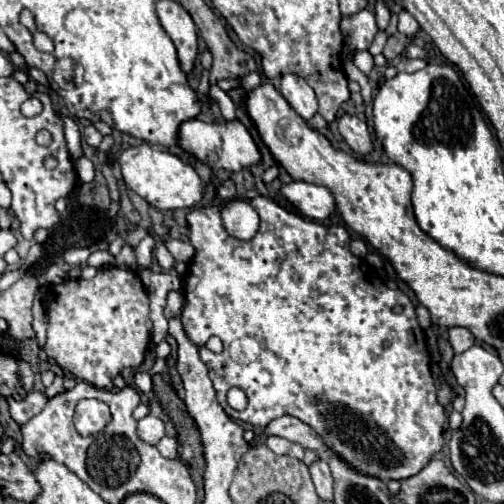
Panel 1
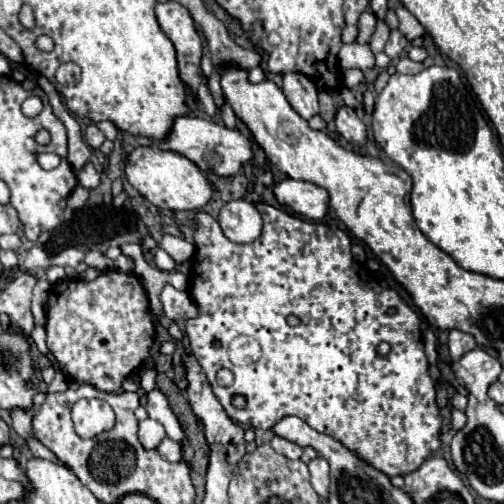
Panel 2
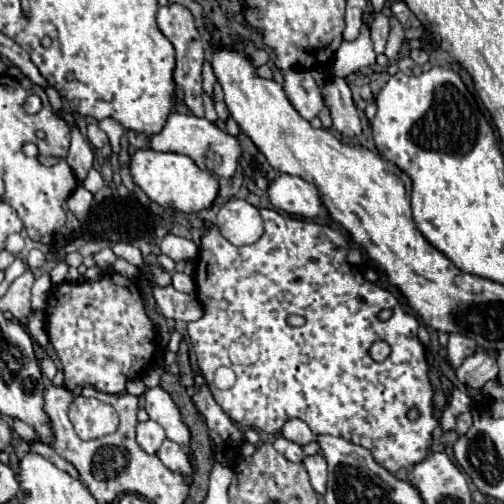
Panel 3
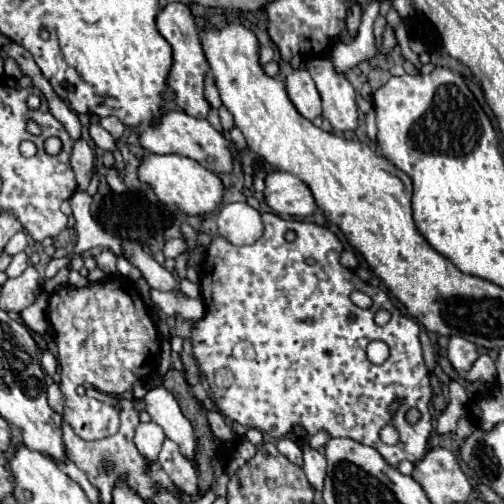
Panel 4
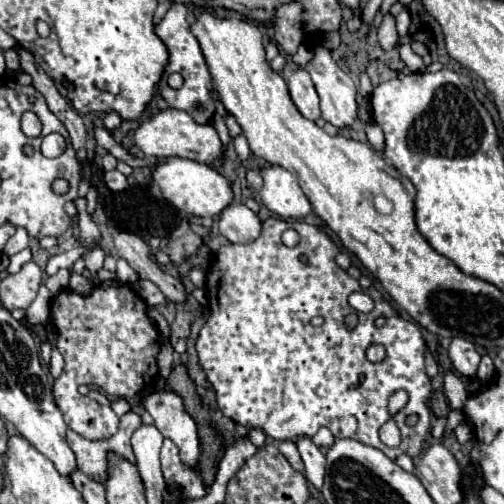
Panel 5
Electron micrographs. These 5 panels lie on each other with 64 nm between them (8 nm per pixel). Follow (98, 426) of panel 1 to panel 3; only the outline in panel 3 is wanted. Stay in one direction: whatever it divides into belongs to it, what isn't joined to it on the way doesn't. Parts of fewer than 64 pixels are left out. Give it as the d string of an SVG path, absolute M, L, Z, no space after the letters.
M74 398L70 404L70 416L68 418L70 418L76 434L82 440L100 438L100 436L116 432L116 428L118 428L118 416L116 416L114 408L110 404L100 404L96 398Z

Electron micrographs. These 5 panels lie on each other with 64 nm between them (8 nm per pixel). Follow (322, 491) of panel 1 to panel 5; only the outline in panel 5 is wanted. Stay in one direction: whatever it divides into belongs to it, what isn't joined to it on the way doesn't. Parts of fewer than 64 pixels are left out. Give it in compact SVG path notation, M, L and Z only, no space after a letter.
M298 438L296 446L306 464L306 472L304 472L306 480L312 482L316 488L322 488L322 480L326 474L326 458L322 450L310 438Z

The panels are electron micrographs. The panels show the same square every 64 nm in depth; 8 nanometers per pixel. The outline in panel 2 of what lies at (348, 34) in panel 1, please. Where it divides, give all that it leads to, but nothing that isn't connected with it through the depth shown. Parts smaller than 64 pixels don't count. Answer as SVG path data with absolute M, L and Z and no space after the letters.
M366 10L362 16L360 16L360 34L358 34L358 42L362 42L362 44L366 44L368 40L370 40L370 36L372 36L372 32L374 32L374 26L376 26L376 16L374 16L374 12L370 12L370 10Z

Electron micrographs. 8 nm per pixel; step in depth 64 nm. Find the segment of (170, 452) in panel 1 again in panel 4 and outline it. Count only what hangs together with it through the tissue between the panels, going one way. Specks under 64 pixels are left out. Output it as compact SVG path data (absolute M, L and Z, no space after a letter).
M164 440L158 462L160 462L160 466L164 468L164 472L170 476L170 480L172 480L184 494L188 494L188 496L196 496L196 494L198 494L196 468L192 466L190 460L186 460L186 458L180 454L178 444L174 444L172 440Z

